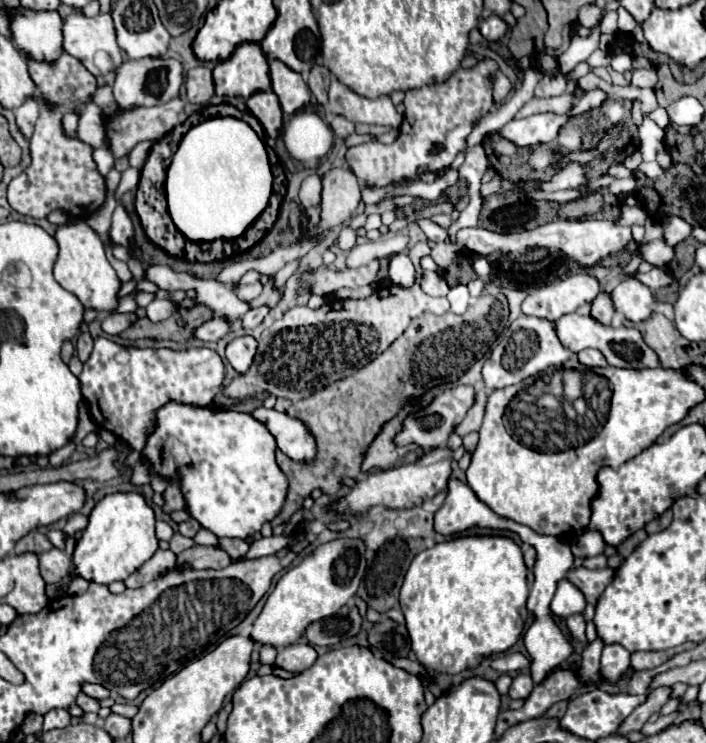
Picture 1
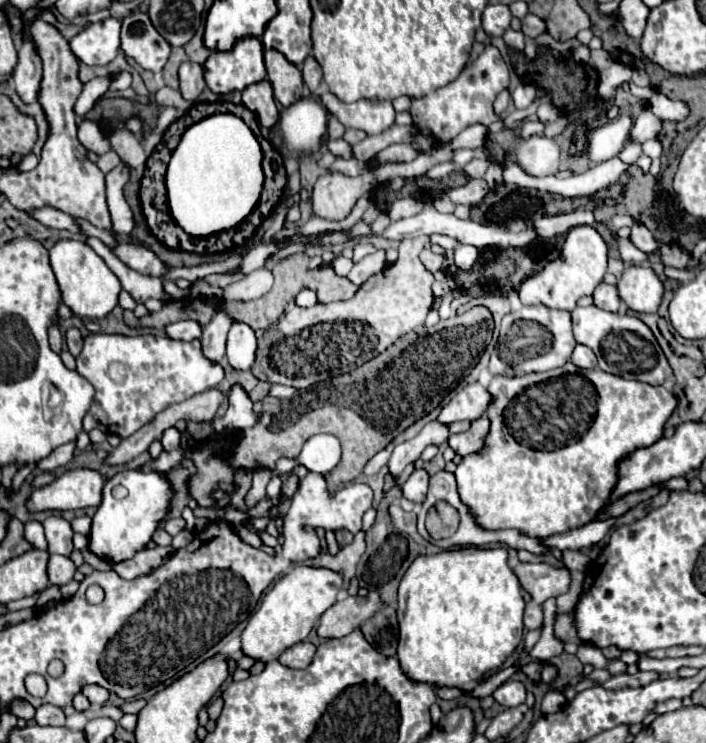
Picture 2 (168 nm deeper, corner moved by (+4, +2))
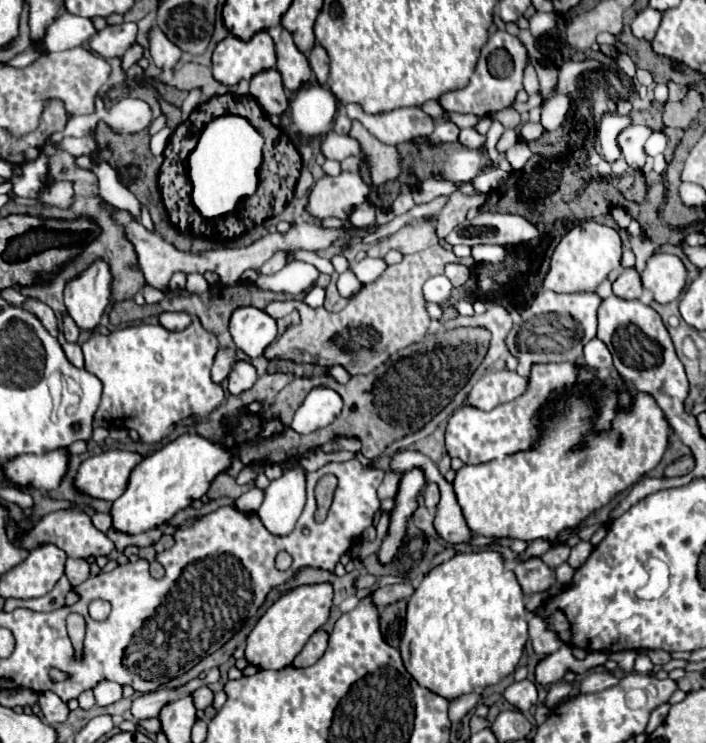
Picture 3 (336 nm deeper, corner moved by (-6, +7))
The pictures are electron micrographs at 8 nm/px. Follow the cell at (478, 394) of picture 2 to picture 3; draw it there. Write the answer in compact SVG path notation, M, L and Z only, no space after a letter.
M510 370L488 372L470 390L468 404L474 404L476 408L488 412L498 404L518 398L524 390L526 390L526 378L522 378L518 372L510 372Z

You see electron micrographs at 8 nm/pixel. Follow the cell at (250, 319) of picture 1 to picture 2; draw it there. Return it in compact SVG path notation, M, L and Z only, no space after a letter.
M234 321L228 333L226 357L234 369L250 369L256 351L254 331L242 322Z

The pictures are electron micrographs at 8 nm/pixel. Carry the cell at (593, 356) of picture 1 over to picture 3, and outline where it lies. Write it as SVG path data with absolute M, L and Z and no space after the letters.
M594 338L584 346L584 364L592 370L610 370L612 368L612 354L602 340Z

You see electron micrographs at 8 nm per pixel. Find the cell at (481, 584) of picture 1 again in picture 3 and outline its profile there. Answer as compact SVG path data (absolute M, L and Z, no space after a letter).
M494 550L456 554L452 560L430 570L408 600L406 630L400 642L400 654L412 678L430 692L454 700L462 694L476 692L490 684L498 684L512 674L528 640L526 608L522 588L512 572L504 570L502 556Z

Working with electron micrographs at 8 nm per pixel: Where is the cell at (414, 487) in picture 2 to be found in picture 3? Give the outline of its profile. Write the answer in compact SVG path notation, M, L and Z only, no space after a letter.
M428 482L426 488L424 488L424 504L428 510L434 510L436 504L440 500L440 492L438 492L438 486L434 482Z

